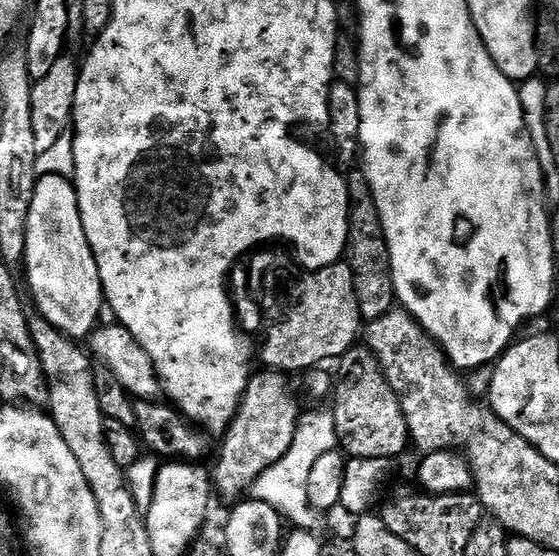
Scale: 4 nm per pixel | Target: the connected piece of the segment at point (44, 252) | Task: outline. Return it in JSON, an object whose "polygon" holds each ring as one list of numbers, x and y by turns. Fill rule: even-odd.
{"polygon":[[52,173,40,176,29,208,26,251,27,281,43,312,42,318,66,337,90,338,100,324,99,312,105,309,105,298,97,259,83,226,79,196,71,177]]}

